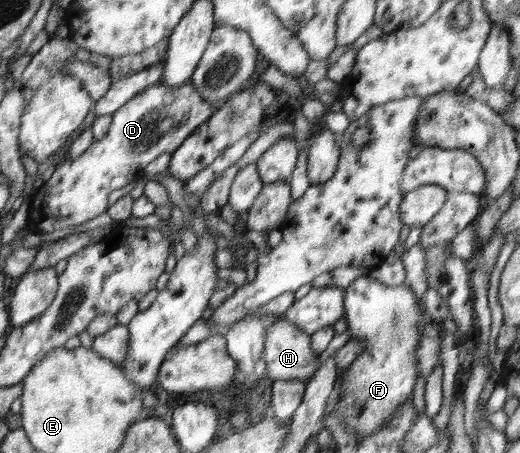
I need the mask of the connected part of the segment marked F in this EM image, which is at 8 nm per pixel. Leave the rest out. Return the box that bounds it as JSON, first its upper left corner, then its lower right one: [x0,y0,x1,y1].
[338,275,430,435]

